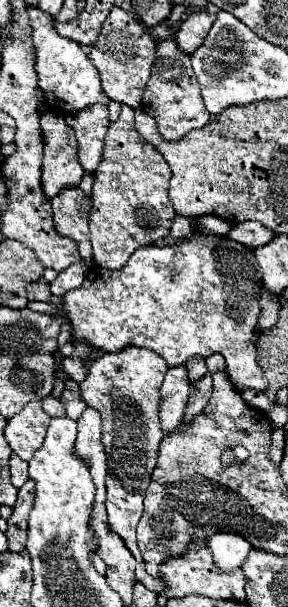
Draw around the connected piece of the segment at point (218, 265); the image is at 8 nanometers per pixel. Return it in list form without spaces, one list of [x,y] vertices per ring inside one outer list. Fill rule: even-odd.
[[[195,230],[193,236],[177,240],[169,246],[143,246],[135,250],[129,262],[121,270],[105,270],[91,266],[85,274],[85,282],[61,298],[61,310],[73,328],[73,352],[63,358],[65,372],[75,380],[85,380],[85,360],[93,350],[117,352],[127,346],[139,346],[157,352],[167,366],[181,366],[191,356],[223,354],[227,374],[239,390],[267,390],[269,382],[257,364],[257,318],[259,318],[259,296],[261,296],[261,272],[251,248],[237,244],[229,236],[201,234]]]

